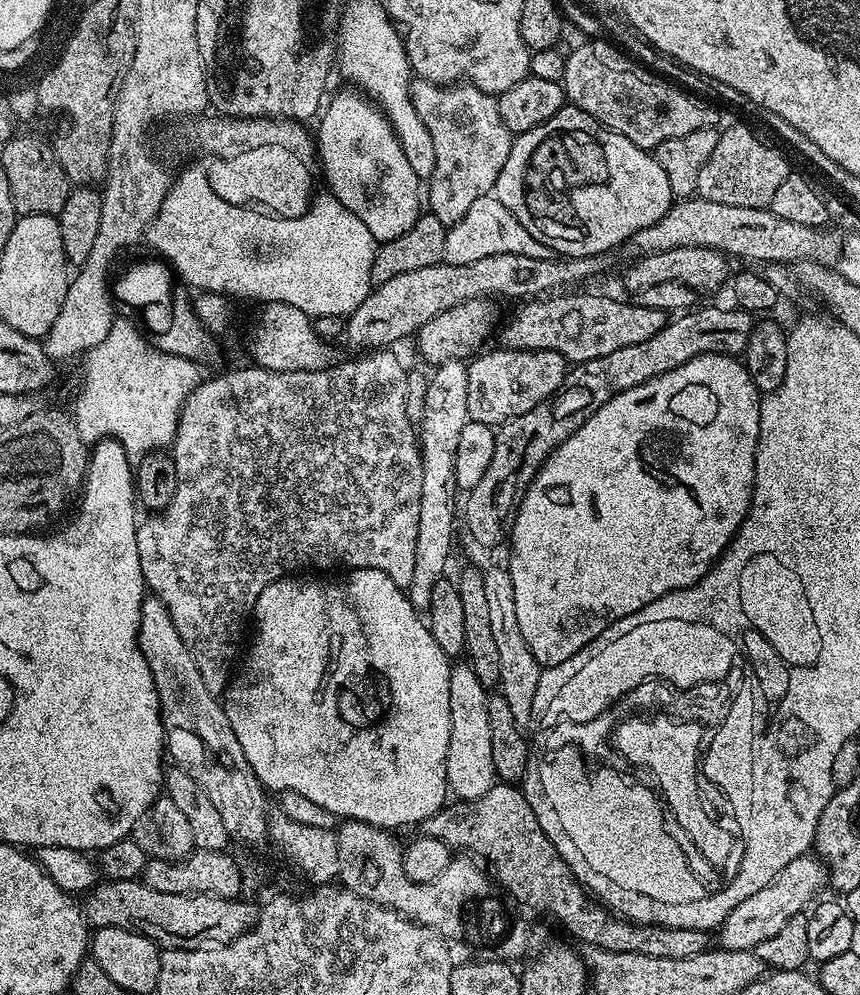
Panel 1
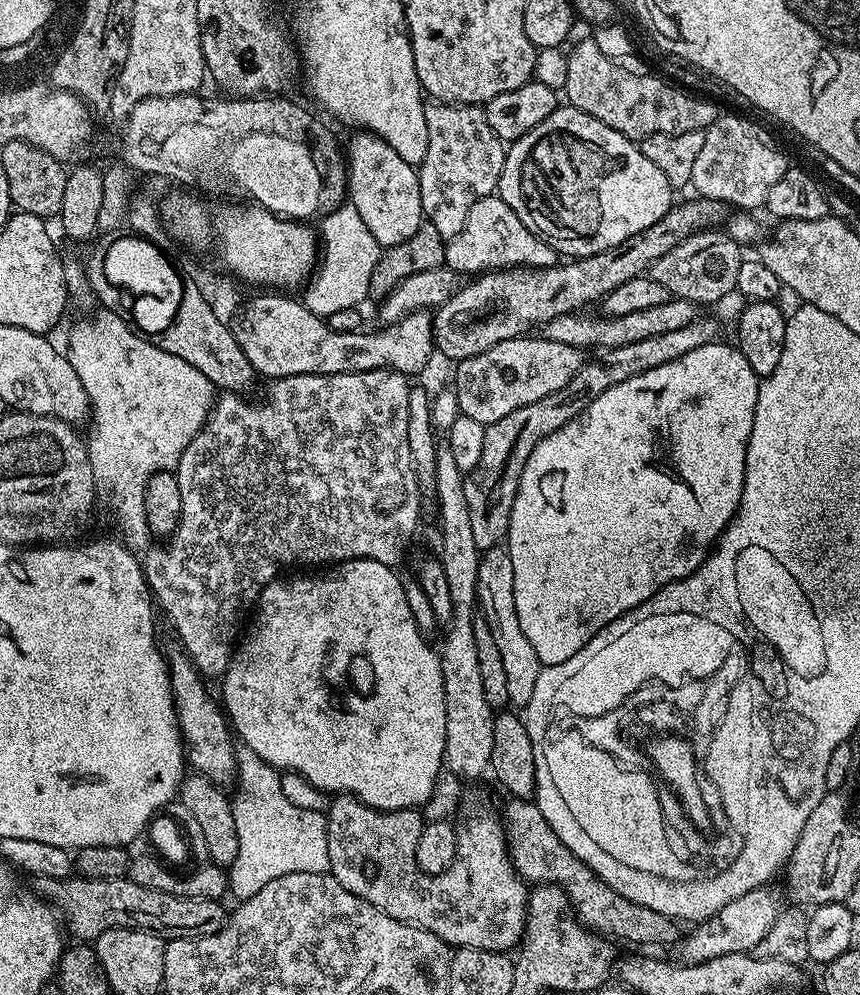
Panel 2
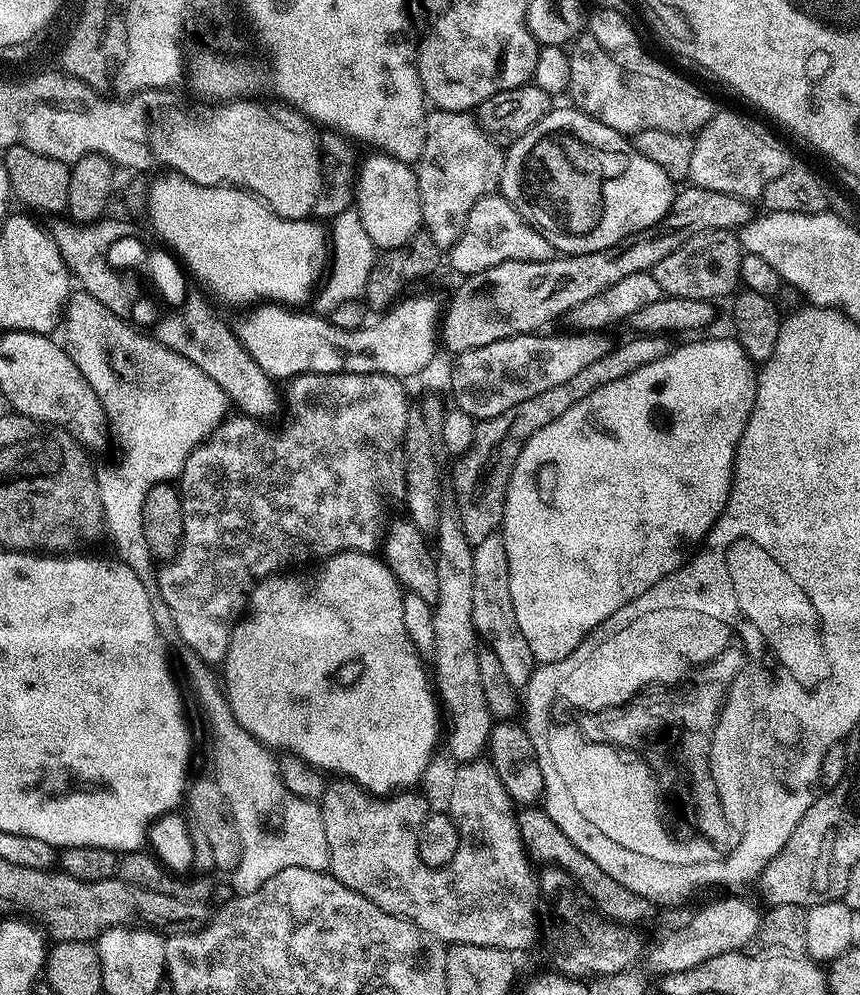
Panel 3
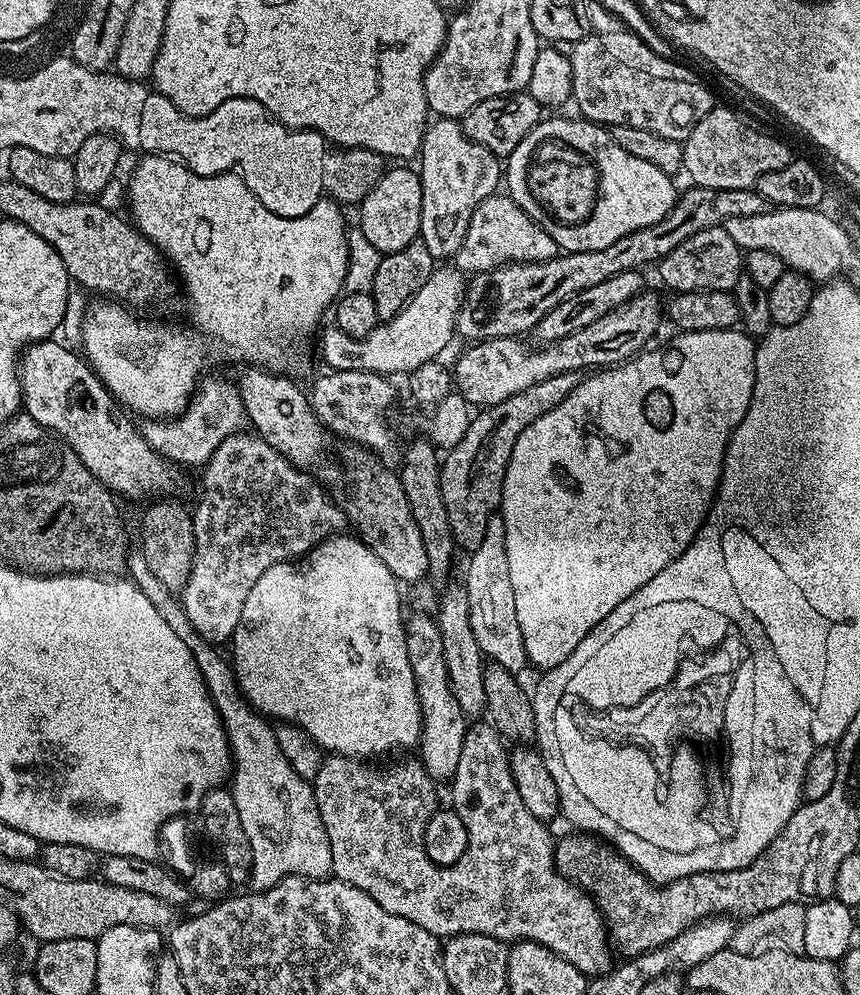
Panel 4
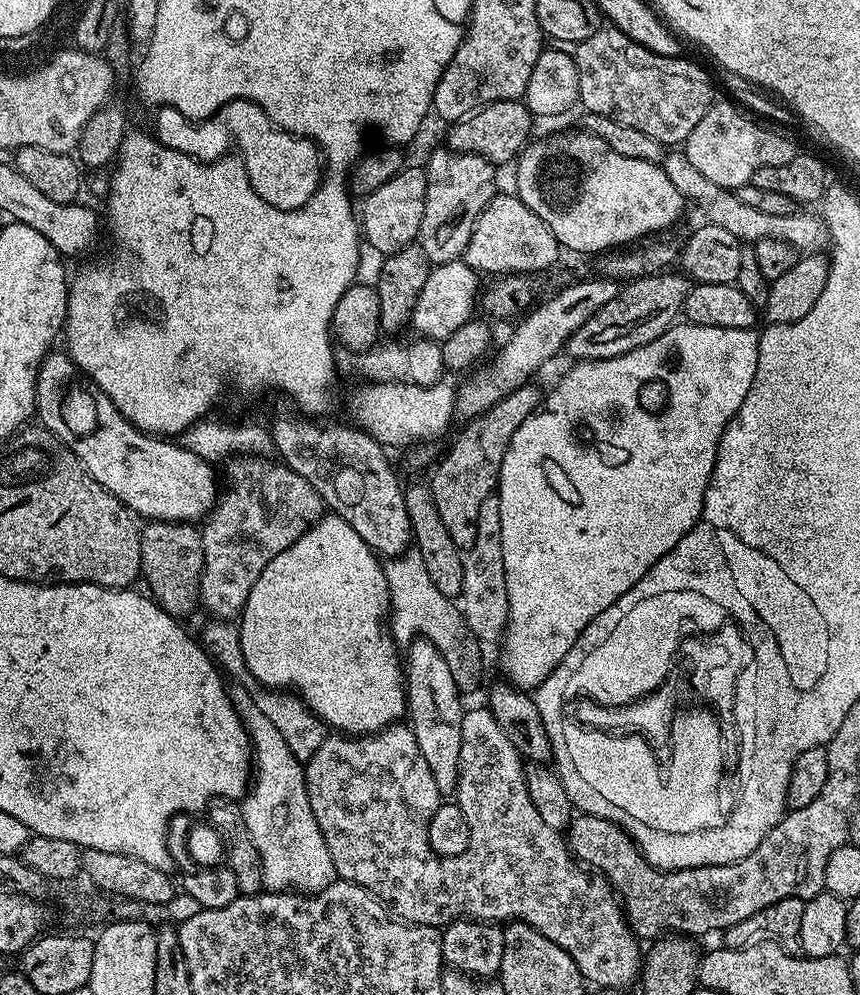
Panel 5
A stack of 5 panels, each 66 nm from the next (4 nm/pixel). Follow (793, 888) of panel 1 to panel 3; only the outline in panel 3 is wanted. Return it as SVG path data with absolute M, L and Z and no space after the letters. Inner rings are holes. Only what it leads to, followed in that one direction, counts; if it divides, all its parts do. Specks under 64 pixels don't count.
M726 896L716 900L705 908L700 908L677 932L664 936L660 944L647 949L644 968L653 972L656 978L663 978L670 974L678 974L678 970L691 970L706 962L706 958L715 958L717 954L730 954L747 949L760 929L761 913L748 900L738 896ZM648 960L648 961L647 961Z

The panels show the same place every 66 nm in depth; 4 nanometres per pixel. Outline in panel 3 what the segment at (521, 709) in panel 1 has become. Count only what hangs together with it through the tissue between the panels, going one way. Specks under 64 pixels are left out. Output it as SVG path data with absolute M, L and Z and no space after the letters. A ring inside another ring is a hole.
M494 534L490 538L478 542L472 549L474 554L474 626L477 637L492 651L502 665L502 674L506 674L506 682L518 690L528 687L532 672L538 668L534 654L530 654L530 646L526 638L522 638L522 629L518 627L518 618L514 618L514 602L510 598L510 570L508 555L504 545L504 537Z

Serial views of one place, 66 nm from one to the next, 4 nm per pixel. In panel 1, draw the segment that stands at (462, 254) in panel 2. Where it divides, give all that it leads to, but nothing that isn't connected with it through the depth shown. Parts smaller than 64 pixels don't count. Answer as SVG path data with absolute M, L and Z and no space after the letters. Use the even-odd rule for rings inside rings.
M489 194L473 202L460 221L448 228L443 263L467 266L469 262L478 262L478 258L490 258L494 254L526 254L526 258L547 260L554 256L550 246L538 242L538 238L534 238L534 234L530 234L530 230L526 230L526 226L522 226L495 195Z

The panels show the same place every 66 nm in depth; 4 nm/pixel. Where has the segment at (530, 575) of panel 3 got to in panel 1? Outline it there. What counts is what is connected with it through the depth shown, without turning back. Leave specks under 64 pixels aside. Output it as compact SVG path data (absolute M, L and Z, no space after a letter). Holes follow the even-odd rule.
M707 352L705 356L694 358L666 374L656 376L650 382L642 382L642 386L634 386L622 394L611 396L544 461L531 484L525 487L519 497L518 507L510 524L512 553L506 561L508 573L514 582L514 610L518 610L518 630L522 630L522 638L526 638L526 646L530 646L530 654L534 654L541 669L553 668L574 658L578 650L598 638L598 634L602 634L602 630L606 630L615 620L642 610L642 606L674 590L694 586L712 569L712 565L736 537L737 530L748 517L748 507L752 504L761 399L761 393L757 392L750 374L737 357Z

